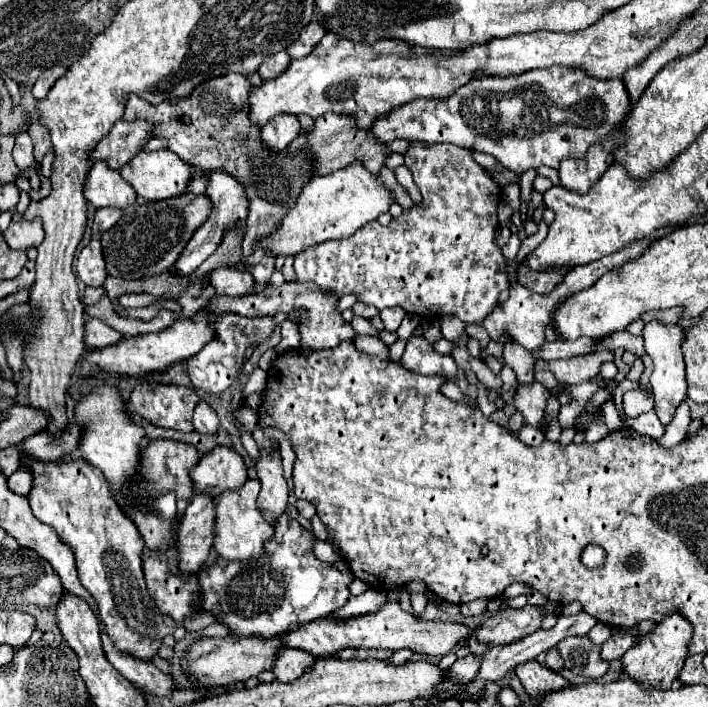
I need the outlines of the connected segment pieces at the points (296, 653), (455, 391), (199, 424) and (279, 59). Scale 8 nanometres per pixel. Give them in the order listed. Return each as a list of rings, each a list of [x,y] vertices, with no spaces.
[[[282,647],[276,655],[276,663],[272,667],[276,679],[290,683],[294,679],[298,679],[300,675],[304,675],[304,671],[314,663],[314,655],[308,655],[306,651],[300,649],[288,649]]]
[[[446,381],[441,387],[442,393],[447,396],[450,399],[454,400],[460,400],[462,399],[463,401],[466,401],[467,403],[470,403],[470,405],[474,405],[474,407],[477,407],[476,401],[471,399],[468,396],[465,396],[456,383],[454,381]]]
[[[200,401],[194,411],[194,429],[204,435],[214,435],[218,431],[218,417],[214,409],[204,401]]]
[[[280,51],[278,55],[270,55],[266,57],[266,61],[262,63],[260,67],[260,75],[264,79],[274,79],[274,75],[282,75],[286,69],[288,69],[288,63],[290,63],[290,57],[286,51]]]

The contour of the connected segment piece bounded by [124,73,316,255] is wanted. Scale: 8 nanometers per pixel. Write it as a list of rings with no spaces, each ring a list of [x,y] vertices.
[[[238,73],[210,79],[194,89],[186,99],[172,99],[160,105],[150,105],[138,95],[130,95],[124,111],[126,121],[144,119],[152,123],[154,135],[168,141],[168,149],[174,151],[186,163],[200,167],[202,171],[224,171],[234,175],[248,193],[248,219],[246,235],[242,241],[242,255],[252,255],[252,247],[260,245],[288,213],[288,207],[296,203],[302,187],[314,175],[316,155],[308,147],[300,147],[298,153],[268,151],[260,139],[260,129],[252,127],[248,119],[248,91],[250,81]]]

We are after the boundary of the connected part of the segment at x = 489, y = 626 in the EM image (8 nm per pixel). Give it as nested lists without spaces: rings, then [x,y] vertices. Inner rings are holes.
[[[524,605],[522,609],[500,609],[494,613],[480,629],[472,635],[482,643],[514,643],[516,639],[524,639],[526,635],[534,633],[542,625],[544,611],[540,607]]]

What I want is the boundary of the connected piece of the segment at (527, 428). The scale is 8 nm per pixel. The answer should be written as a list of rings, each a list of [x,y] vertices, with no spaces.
[[[522,425],[522,429],[518,431],[518,439],[522,441],[522,443],[526,443],[526,445],[540,445],[542,441],[544,441],[544,435],[542,435],[542,431],[540,429],[536,429],[536,427],[532,427],[532,425]]]

